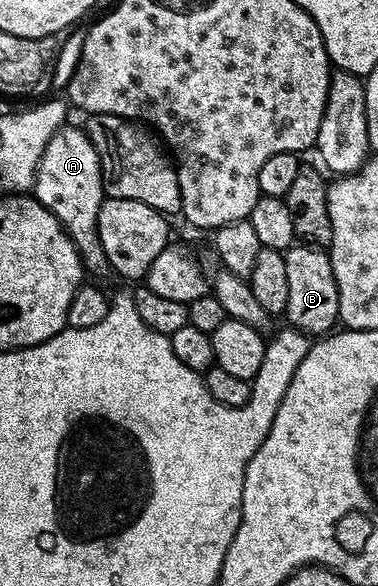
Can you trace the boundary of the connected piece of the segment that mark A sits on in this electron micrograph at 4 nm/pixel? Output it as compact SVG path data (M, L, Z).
M65 124L51 136L39 160L32 194L66 229L79 252L85 271L94 278L109 275L109 260L102 248L101 239L98 238L97 228L98 210L106 198L104 180L101 178L101 162L97 150L85 129Z

